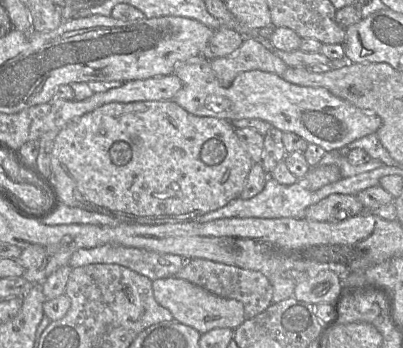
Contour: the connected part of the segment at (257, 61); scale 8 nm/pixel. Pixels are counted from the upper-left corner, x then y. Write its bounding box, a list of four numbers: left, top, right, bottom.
[210,37,288,87]

